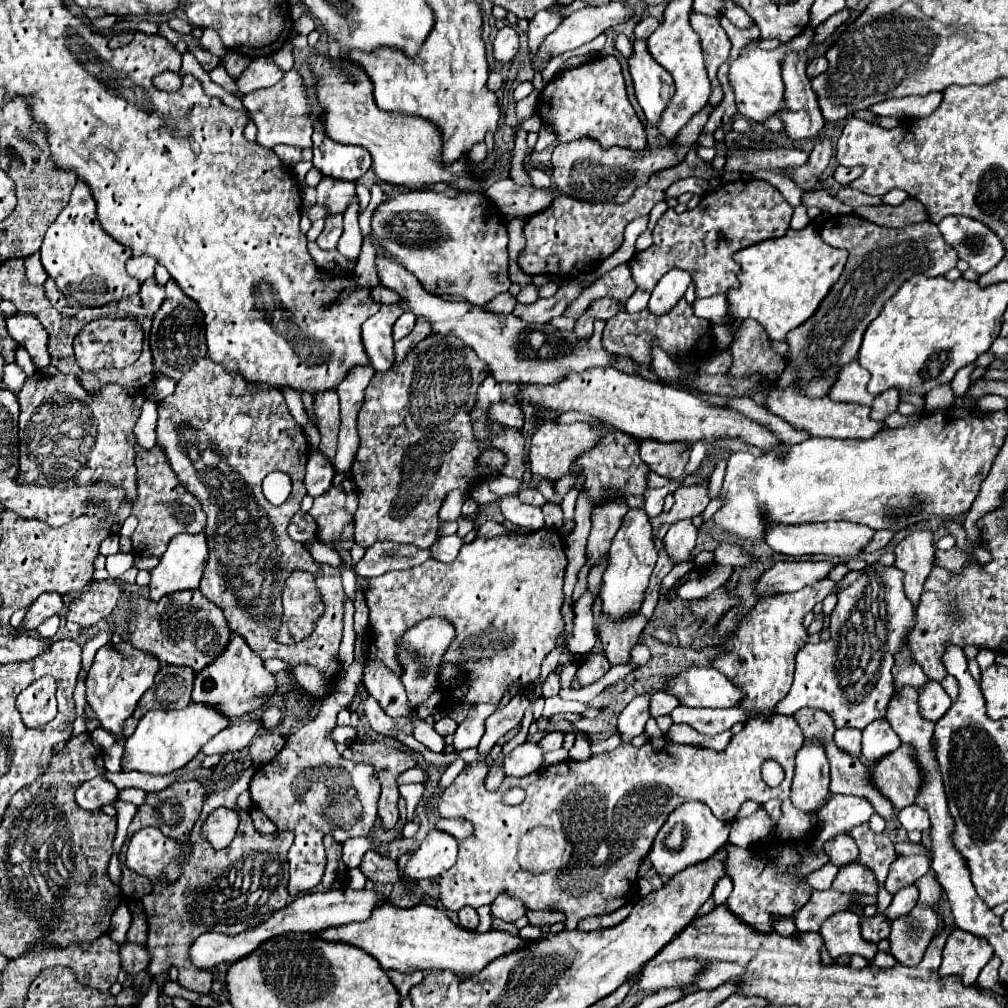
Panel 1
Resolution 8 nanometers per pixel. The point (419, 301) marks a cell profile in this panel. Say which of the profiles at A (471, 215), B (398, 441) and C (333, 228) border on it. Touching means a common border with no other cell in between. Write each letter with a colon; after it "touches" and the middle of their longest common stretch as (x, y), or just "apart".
A: touches (421, 283)
B: touches (467, 346)
C: apart

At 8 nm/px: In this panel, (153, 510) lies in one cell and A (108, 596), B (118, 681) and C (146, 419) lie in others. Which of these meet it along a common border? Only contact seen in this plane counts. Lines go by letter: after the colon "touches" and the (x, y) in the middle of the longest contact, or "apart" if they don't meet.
A: apart
B: apart
C: touches (146, 450)

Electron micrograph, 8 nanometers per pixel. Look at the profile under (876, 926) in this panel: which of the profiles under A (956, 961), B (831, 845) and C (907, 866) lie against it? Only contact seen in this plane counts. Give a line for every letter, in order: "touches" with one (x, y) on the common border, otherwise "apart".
A: apart
B: apart
C: apart

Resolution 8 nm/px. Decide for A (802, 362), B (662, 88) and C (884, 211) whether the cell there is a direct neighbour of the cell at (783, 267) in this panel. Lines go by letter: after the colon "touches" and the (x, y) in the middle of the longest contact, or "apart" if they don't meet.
A: touches (832, 286)
B: apart
C: apart

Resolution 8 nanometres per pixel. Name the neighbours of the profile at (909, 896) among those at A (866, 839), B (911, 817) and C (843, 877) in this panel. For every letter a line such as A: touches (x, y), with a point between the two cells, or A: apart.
A: touches (889, 904)
B: apart
C: apart

